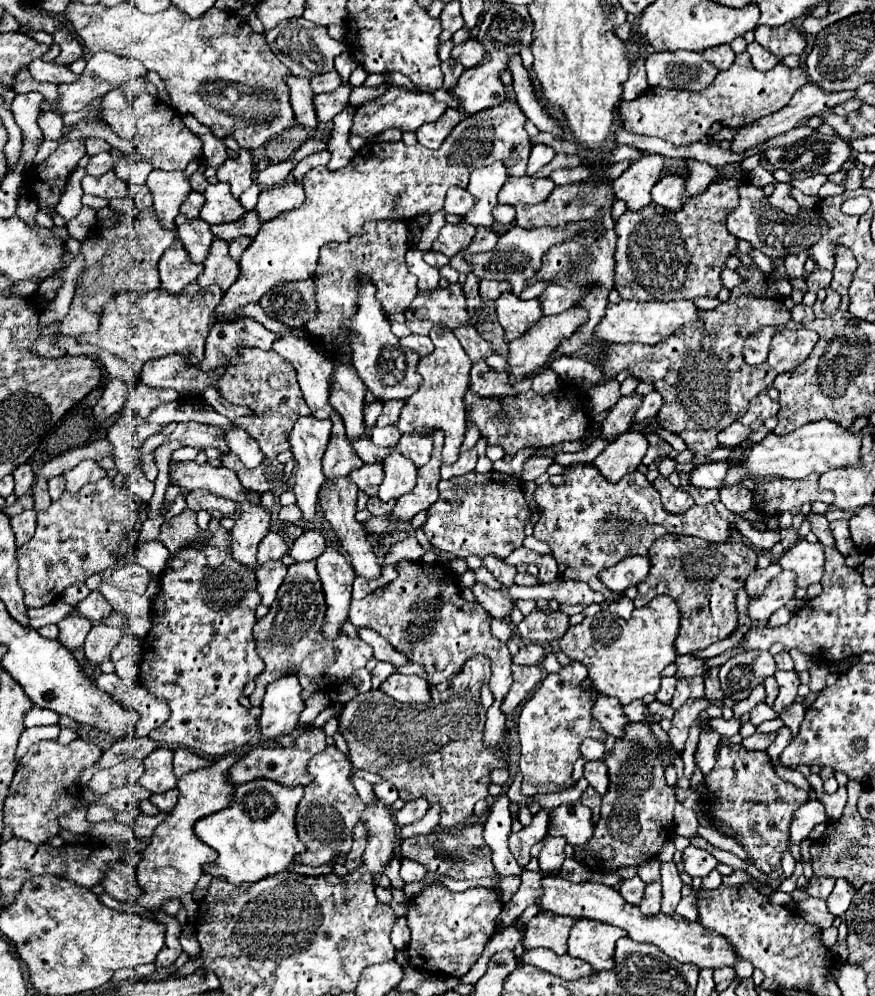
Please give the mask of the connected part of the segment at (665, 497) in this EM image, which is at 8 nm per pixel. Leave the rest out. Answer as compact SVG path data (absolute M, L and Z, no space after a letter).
M658 476L658 478L654 480L654 486L658 488L658 492L660 492L660 496L662 496L662 504L664 504L664 508L666 508L668 512L686 512L686 510L694 504L692 498L688 500L686 506L682 506L682 502L676 502L676 496L678 496L678 494L676 494L676 486L672 486L670 480L664 478L664 476Z

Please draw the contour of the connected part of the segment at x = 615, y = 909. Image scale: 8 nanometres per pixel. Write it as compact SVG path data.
M544 876L542 878L542 896L538 900L538 906L542 910L554 912L554 914L562 914L562 916L570 916L570 918L592 918L592 920L600 920L612 926L620 926L622 930L628 932L628 936L636 942L650 942L656 944L666 956L684 962L684 964L694 964L700 970L704 968L722 968L722 966L730 966L734 968L738 962L738 954L732 948L732 944L728 944L728 940L720 938L716 932L712 932L710 928L704 928L698 922L690 922L686 918L682 918L680 914L656 914L656 916L642 916L638 906L628 904L620 892L616 892L612 886L604 886L604 884L594 884L594 882L582 882L582 884L572 884L560 876Z

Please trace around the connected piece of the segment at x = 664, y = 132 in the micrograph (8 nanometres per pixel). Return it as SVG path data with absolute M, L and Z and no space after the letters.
M742 52L736 54L736 60L730 70L718 72L712 86L704 88L704 92L684 92L652 86L636 100L622 100L618 114L626 132L656 136L672 142L674 146L682 146L702 140L702 136L708 134L714 122L720 122L728 128L740 128L782 110L784 104L790 102L794 92L806 82L806 72L802 68L786 68L784 64L778 64L768 72L760 72L752 66L750 54Z

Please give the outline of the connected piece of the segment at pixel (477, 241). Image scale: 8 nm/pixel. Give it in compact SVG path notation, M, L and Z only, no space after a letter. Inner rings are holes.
M480 228L476 232L472 244L464 252L472 252L472 254L476 254L476 252L488 252L488 250L492 250L496 246L498 238L500 238L500 232L492 232L492 228Z

